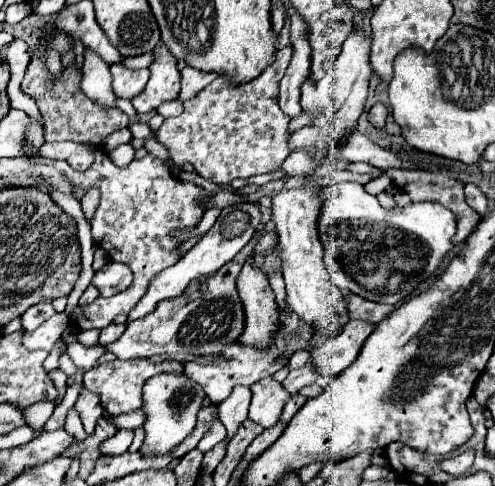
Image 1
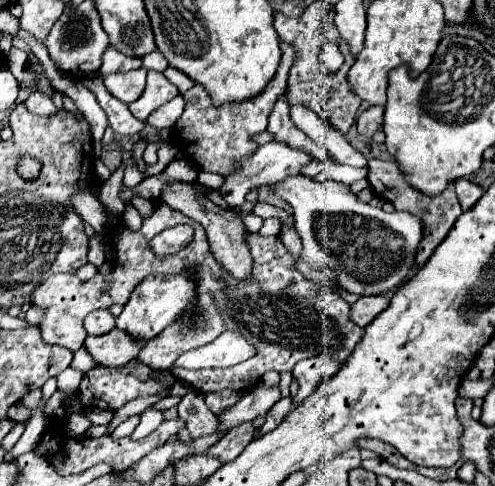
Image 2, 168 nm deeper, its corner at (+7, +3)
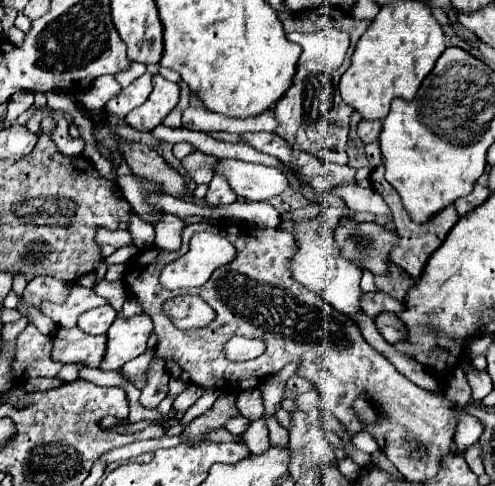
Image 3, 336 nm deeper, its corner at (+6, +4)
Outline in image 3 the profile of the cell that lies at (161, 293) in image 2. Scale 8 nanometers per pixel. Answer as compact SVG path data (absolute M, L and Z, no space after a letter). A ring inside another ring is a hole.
M147 313L133 317L117 317L107 331L107 351L99 369L119 369L147 349L153 321Z

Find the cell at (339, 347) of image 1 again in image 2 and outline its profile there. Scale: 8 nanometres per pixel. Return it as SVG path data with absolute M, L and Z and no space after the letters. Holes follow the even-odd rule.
M318 354L314 358L300 360L292 372L292 376L300 384L298 394L292 396L292 406L298 406L300 402L304 402L316 390L318 384L322 384L324 380L328 380L336 372L338 372L338 364L326 354Z

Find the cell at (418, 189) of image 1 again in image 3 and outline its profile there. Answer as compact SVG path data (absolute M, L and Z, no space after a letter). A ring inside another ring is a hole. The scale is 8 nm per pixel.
M383 163L373 169L369 181L371 181L371 189L377 191L377 193L385 199L385 203L389 205L389 209L391 209L391 213L393 213L395 229L397 229L397 233L401 235L401 243L397 245L397 251L393 251L393 263L397 263L397 265L399 265L403 271L407 271L409 275L419 277L421 271L423 271L423 267L425 267L425 263L427 263L427 259L431 257L431 253L443 243L443 239L447 237L447 233L451 231L451 227L459 221L459 213L457 213L455 205L453 205L453 203L447 205L445 209L441 209L439 213L435 213L435 215L433 215L431 219L427 219L425 223L415 223L415 221L409 217L409 213L405 211L405 207L403 207L401 197L397 195L397 191L387 183L387 179L385 179L385 165L383 165Z

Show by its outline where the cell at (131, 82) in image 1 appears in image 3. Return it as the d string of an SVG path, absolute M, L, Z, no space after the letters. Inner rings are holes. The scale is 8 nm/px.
M143 73L131 85L121 89L121 93L117 97L109 99L105 109L113 111L115 115L127 115L131 109L135 109L135 107L139 107L139 105L143 105L147 101L151 89L153 89L151 73Z

